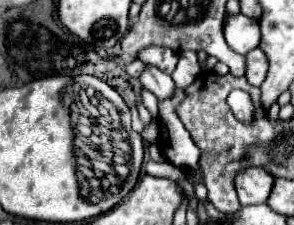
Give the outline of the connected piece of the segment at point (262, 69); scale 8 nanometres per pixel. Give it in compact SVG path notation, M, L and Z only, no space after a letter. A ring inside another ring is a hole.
M257 47L257 49L253 49L253 51L249 51L247 55L245 55L245 59L247 59L247 73L245 73L245 77L247 77L247 81L251 83L251 85L261 85L263 83L263 79L265 79L265 75L267 75L267 57L263 55L263 51Z

